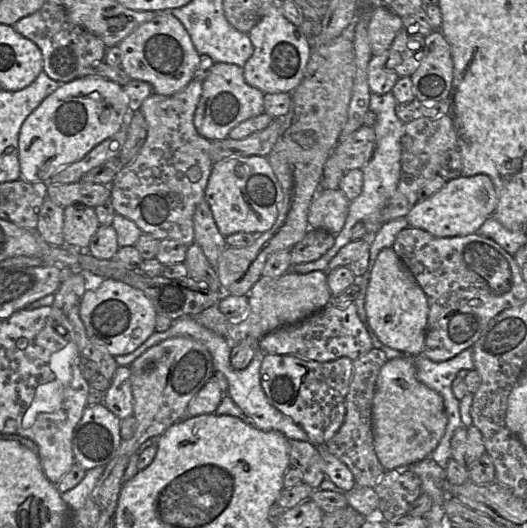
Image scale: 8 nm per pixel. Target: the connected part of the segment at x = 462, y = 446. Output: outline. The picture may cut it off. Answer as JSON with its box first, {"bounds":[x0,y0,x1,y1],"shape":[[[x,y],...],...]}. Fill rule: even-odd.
{"bounds":[450,425,486,469],"shape":[[[473,425],[459,427],[454,432],[450,445],[452,458],[466,469],[486,453],[483,436]]]}

